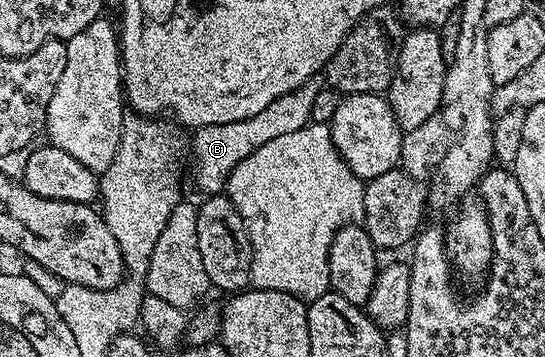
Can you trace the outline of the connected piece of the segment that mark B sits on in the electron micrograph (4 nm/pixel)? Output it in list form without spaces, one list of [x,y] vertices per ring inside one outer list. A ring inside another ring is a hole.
[[[317,75],[308,80],[302,87],[282,95],[282,99],[274,99],[270,107],[258,111],[258,115],[250,115],[250,119],[242,119],[238,123],[222,123],[195,130],[190,137],[190,157],[192,153],[192,173],[196,176],[196,185],[204,195],[220,195],[225,192],[230,171],[246,159],[246,155],[254,155],[262,143],[270,143],[270,139],[278,139],[282,135],[291,135],[302,127],[309,125],[314,111],[314,99],[318,91],[325,88],[323,76]]]

